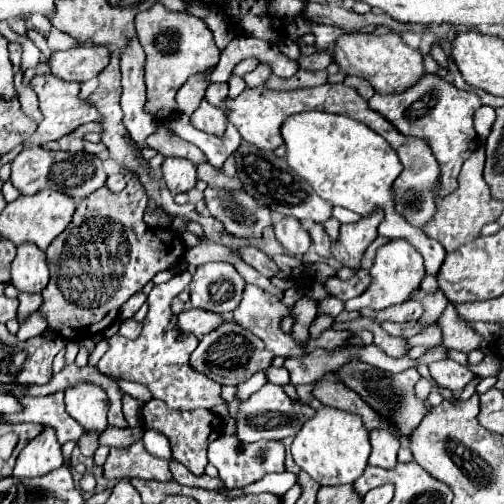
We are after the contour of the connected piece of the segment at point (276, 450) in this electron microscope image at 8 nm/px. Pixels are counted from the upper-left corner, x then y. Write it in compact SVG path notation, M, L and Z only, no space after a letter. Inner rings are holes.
M223 434L209 446L209 462L219 470L219 478L223 480L225 488L241 488L247 484L253 484L261 480L269 472L285 472L285 448L281 442L271 440L271 442L257 442L257 444L241 444L235 440L235 436ZM283 464L283 468L279 466Z

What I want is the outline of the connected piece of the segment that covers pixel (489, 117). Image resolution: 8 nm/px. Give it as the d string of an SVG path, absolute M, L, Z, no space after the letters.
M481 106L475 112L475 130L481 140L489 136L489 128L493 128L493 122L495 122L495 110L491 106Z

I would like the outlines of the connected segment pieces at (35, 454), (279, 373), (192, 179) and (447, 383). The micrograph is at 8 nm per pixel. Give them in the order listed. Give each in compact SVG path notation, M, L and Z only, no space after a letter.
M45 428L37 438L33 438L17 456L13 478L35 478L57 470L63 464L61 444L51 428Z
M271 366L265 374L267 374L267 380L269 380L271 384L285 386L285 384L289 382L289 372L287 372L285 368L275 368L275 366Z
M165 158L161 164L161 172L171 194L189 192L197 184L195 164L185 158Z
M447 358L439 360L439 362L431 362L429 374L437 382L437 386L447 388L451 392L463 390L475 378L475 374L467 366L461 366L453 360L447 360Z

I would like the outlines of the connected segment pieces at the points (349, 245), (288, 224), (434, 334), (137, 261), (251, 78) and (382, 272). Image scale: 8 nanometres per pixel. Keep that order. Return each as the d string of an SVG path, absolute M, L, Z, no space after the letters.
M375 212L371 216L365 216L357 224L341 226L341 236L333 246L333 254L339 256L339 262L343 266L359 270L359 264L367 246L377 238L377 226L381 220L383 220L383 214Z
M283 218L275 222L275 236L289 254L303 256L311 246L311 236L303 224L295 218Z
M429 326L427 330L419 332L417 336L409 338L407 340L407 348L413 348L413 346L419 346L419 344L427 344L427 346L441 346L443 344L443 334L437 326Z
M131 176L127 186L123 188L123 192L115 194L103 186L79 202L71 224L47 248L51 280L49 280L49 286L43 290L45 302L41 306L41 312L47 318L51 332L55 332L57 336L71 340L71 342L81 342L81 340L87 340L87 338L103 332L107 326L111 326L115 320L119 320L121 306L133 294L141 292L143 286L157 272L169 270L171 266L175 266L183 260L185 244L181 242L179 234L175 234L169 228L149 228L143 222L143 212L145 212L147 200L149 198L147 198L147 192L143 190L141 182L135 176Z
M259 64L253 72L249 72L249 74L245 74L243 76L243 80L245 80L245 84L249 86L249 88L257 88L257 86L263 86L265 84L265 80L271 76L271 68L267 66L267 64Z
M397 238L397 240L391 240L389 244L385 244L385 246L381 246L377 250L375 264L369 270L369 274L371 274L373 282L367 286L367 290L361 296L347 300L345 302L345 310L360 311L364 307L369 307L373 310L385 310L389 306L407 302L411 298L411 294L421 286L421 282L425 278L425 268L423 268L421 254L407 240Z

